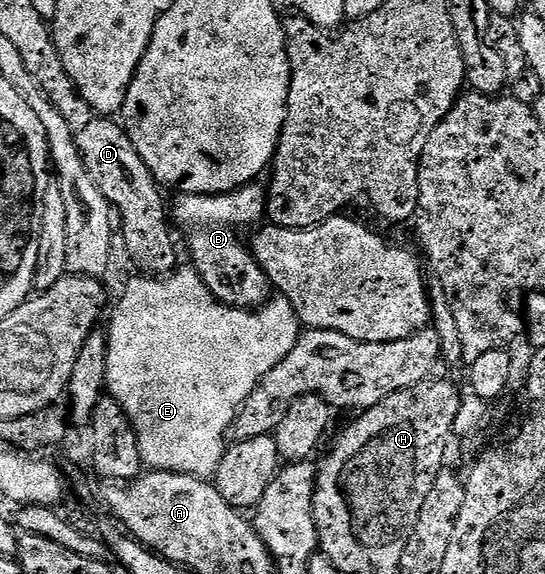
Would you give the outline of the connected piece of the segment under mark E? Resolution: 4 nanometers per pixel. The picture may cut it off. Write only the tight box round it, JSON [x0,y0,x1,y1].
[106,266,302,480]

